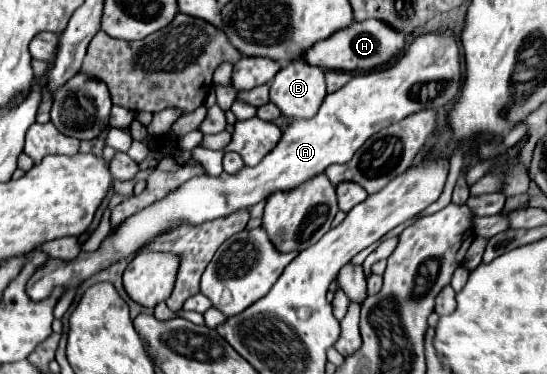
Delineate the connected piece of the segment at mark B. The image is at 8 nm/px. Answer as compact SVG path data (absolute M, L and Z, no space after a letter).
M299 58L299 60L291 60L287 64L283 64L283 68L275 74L275 78L269 82L269 96L271 96L271 102L281 110L283 116L287 118L311 118L323 98L325 98L325 80L323 80L323 74L325 70L323 68L317 68L317 66L311 66L307 60Z

